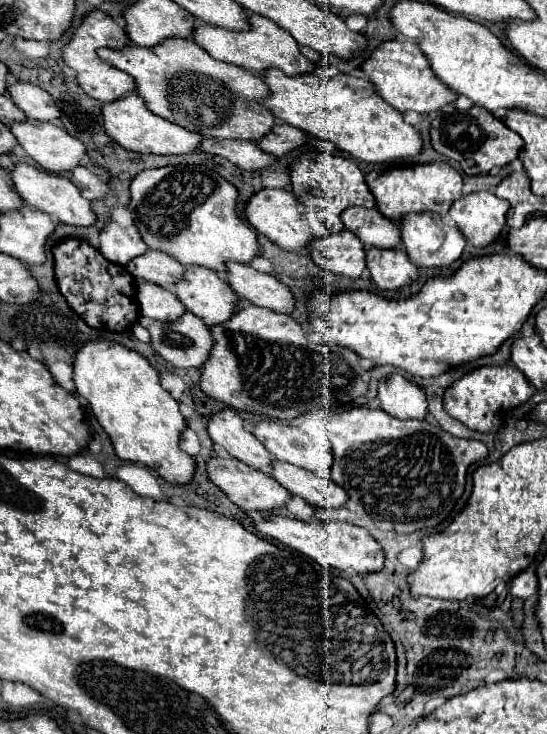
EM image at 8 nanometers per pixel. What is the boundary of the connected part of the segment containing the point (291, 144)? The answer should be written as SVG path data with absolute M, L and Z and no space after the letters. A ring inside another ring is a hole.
M278 123L266 137L262 137L262 141L258 141L258 147L276 157L284 157L290 151L304 145L306 141L308 141L308 137L304 131L300 131L292 125L286 125L286 123L282 123L282 125Z

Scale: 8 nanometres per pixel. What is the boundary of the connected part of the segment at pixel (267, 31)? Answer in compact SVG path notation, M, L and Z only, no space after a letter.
M250 15L250 31L228 31L228 29L218 29L218 27L210 27L210 25L200 25L194 31L194 41L210 53L210 57L218 59L218 61L226 61L232 65L238 65L250 73L260 73L264 75L268 69L276 67L280 71L284 71L286 75L302 75L302 73L312 73L316 69L316 65L302 55L300 45L294 41L294 37L290 33L286 33L284 29L280 29L274 21L264 19L262 15Z

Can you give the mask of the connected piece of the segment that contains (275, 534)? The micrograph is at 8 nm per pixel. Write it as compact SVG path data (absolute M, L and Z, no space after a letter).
M266 517L262 523L256 523L258 531L270 539L280 541L282 545L288 545L296 549L298 553L304 553L318 561L320 565L334 567L334 569L354 569L358 575L376 573L384 569L384 549L382 545L362 527L350 525L350 523L332 523L332 521L320 521L320 523L304 523L298 519L288 517Z

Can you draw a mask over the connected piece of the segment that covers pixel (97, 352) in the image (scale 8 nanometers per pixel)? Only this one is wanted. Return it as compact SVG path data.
M94 339L74 357L74 383L78 395L90 403L94 417L108 433L120 459L142 463L172 485L192 481L196 461L178 445L186 429L178 401L160 385L158 371L140 353L112 341Z

